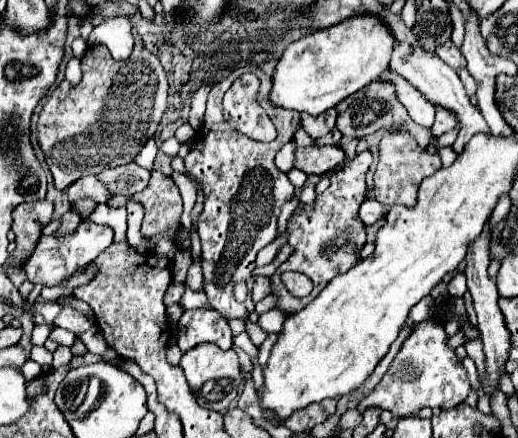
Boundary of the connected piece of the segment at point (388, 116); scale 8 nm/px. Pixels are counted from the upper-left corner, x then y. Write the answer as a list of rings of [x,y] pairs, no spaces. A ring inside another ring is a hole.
[[[379,80],[379,84],[369,84],[361,92],[355,92],[353,96],[347,96],[341,104],[337,104],[337,112],[339,112],[337,130],[343,136],[349,136],[349,138],[365,138],[365,136],[369,136],[369,134],[373,134],[381,128],[387,128],[387,130],[409,130],[409,134],[417,140],[421,147],[427,147],[429,144],[436,142],[430,128],[417,126],[407,116],[405,106],[397,100],[395,86],[391,82],[385,82],[385,80]]]

